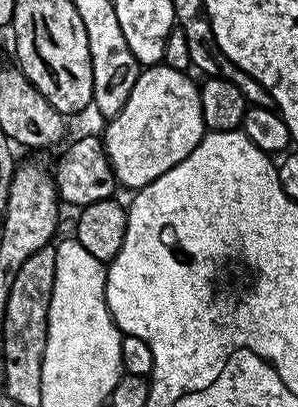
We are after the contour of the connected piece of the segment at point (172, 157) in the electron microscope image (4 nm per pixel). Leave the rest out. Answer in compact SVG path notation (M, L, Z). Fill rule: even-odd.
M164 63L143 68L124 107L105 122L106 130L100 133L100 140L106 164L121 188L123 185L129 191L137 191L160 179L164 171L172 171L176 163L188 159L206 136L204 115L200 115L199 82L190 75Z

